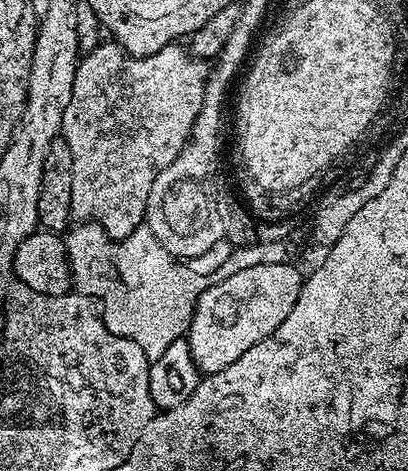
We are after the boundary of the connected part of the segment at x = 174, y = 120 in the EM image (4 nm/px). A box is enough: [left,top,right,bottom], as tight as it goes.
[60,42,209,240]

